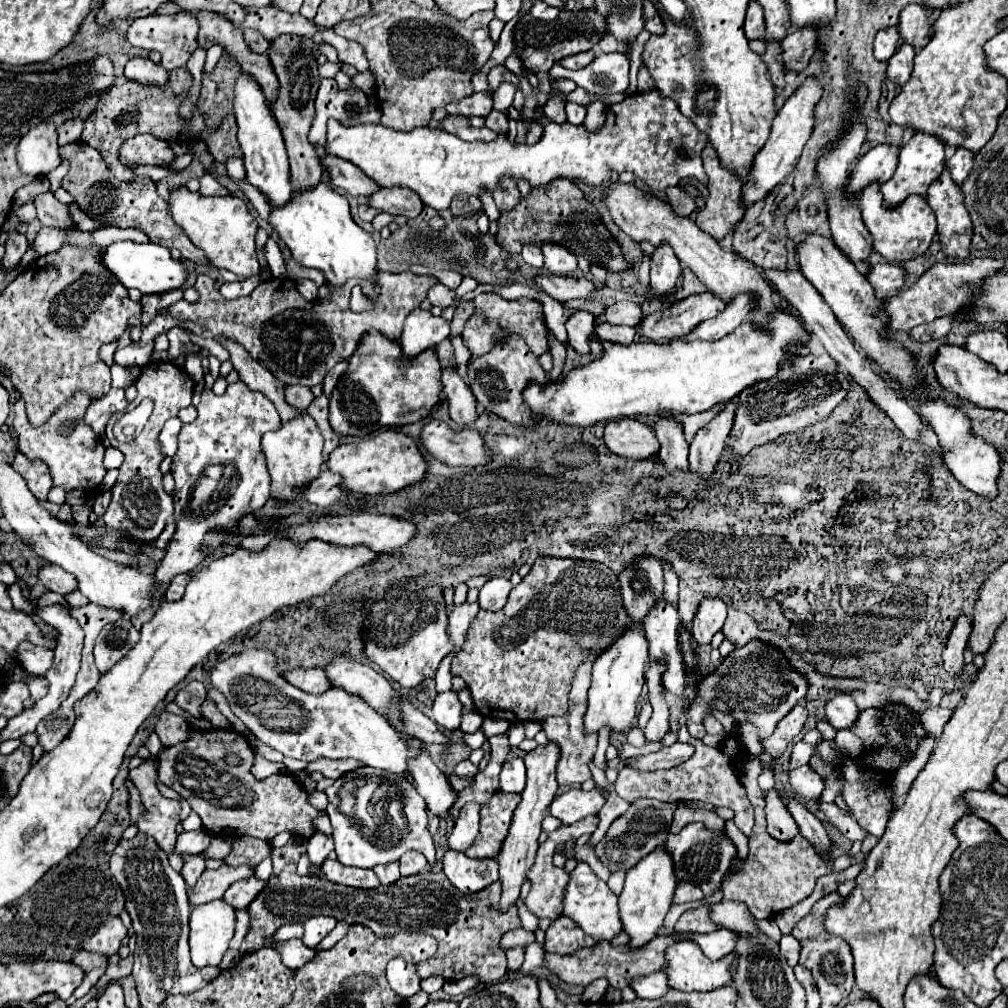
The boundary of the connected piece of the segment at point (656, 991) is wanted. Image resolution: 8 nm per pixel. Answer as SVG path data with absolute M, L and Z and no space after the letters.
M661 971L651 973L647 977L639 977L631 983L631 989L635 991L637 997L647 997L647 999L657 999L663 995L663 991L667 991L667 983L665 983L665 975Z

